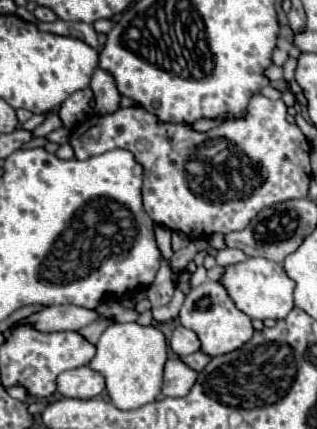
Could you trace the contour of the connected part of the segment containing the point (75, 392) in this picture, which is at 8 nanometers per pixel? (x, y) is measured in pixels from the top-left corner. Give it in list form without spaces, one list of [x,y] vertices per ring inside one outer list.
[[[80,366],[66,370],[58,376],[58,392],[66,398],[90,400],[104,392],[106,380],[100,372],[94,372],[90,366]]]

